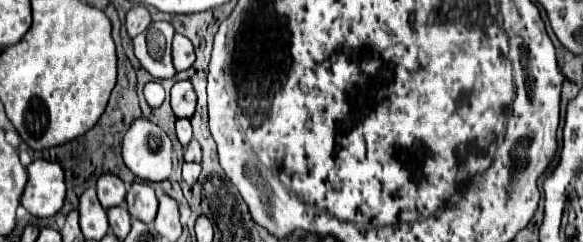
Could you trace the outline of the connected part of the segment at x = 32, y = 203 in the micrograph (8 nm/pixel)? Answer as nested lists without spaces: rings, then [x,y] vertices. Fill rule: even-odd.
[[[34,160],[28,166],[28,184],[22,194],[22,206],[38,218],[48,218],[60,212],[66,196],[64,170],[50,160]]]

